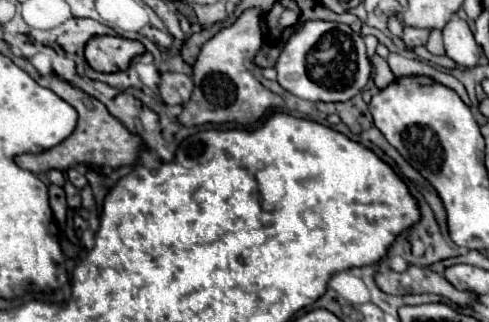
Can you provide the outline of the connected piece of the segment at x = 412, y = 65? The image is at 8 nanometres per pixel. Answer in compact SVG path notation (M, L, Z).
M395 52L389 54L387 62L389 62L389 68L393 70L393 74L395 74L397 78L399 78L399 76L429 76L429 78L433 78L433 80L437 80L437 82L449 86L449 88L453 88L453 90L459 94L459 98L469 107L471 106L469 96L467 96L463 84L461 84L459 80L455 80L451 74L439 72L439 70L435 70L435 68L423 64L421 60L411 60L411 58L405 58L405 56L395 54Z

